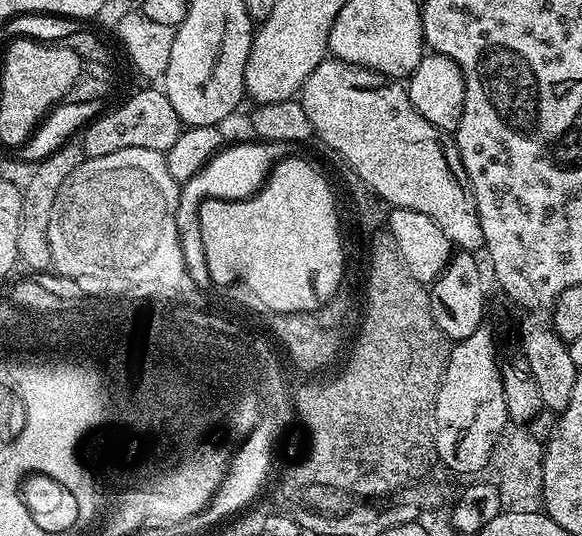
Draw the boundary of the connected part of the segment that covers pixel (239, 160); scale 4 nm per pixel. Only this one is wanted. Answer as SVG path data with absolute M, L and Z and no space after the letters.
M257 141L256 144L227 145L208 160L206 166L181 185L178 211L175 221L178 222L180 244L196 248L196 222L200 219L200 208L206 200L245 200L264 184L277 160L285 159L292 148L289 141Z

